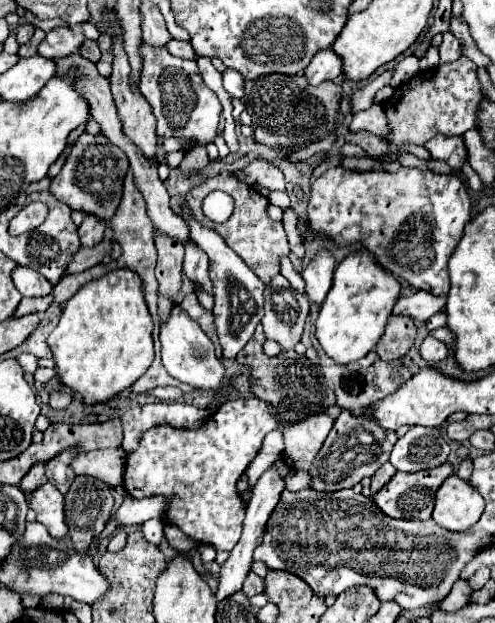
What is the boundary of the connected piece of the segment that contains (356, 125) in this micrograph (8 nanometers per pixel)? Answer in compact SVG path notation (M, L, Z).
M373 104L369 110L365 112L357 112L353 116L353 122L349 126L349 130L369 130L377 136L383 136L387 132L387 122L385 122L385 116L383 116L383 108L381 104Z

